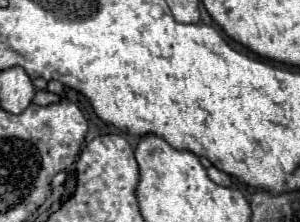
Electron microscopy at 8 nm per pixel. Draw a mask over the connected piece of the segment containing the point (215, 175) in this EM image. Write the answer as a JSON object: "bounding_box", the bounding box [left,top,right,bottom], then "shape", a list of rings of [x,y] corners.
{"bounding_box":[208,166,230,186],"shape":[[[210,166],[210,168],[208,168],[208,176],[210,176],[210,180],[216,182],[218,186],[230,186],[230,176],[224,174],[222,170],[218,170],[216,166]]]}

